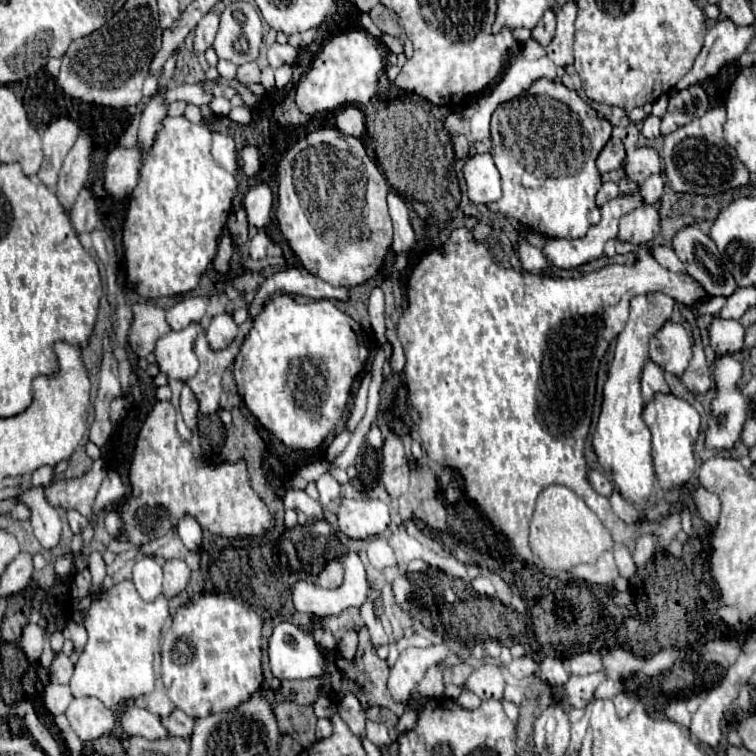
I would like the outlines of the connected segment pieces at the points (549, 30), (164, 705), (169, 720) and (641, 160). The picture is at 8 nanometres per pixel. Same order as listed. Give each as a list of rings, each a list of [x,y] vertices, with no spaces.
[[[546,10],[544,16],[542,16],[542,20],[540,20],[540,22],[536,24],[536,28],[532,30],[532,36],[534,36],[534,40],[538,40],[542,46],[546,46],[546,44],[552,40],[552,36],[554,36],[554,28],[556,28],[556,16],[554,16],[552,10]]]
[[[158,678],[158,682],[156,682],[156,690],[154,690],[150,696],[140,696],[140,698],[136,698],[136,704],[138,704],[140,708],[150,710],[150,712],[156,714],[156,716],[166,716],[166,714],[170,714],[170,712],[174,710],[174,704],[166,698],[166,692],[164,692],[164,686],[162,686],[160,678]]]
[[[174,710],[170,716],[160,718],[162,726],[168,730],[170,736],[184,736],[190,738],[190,732],[194,728],[194,718],[186,716],[182,710]]]
[[[648,146],[636,148],[628,152],[624,160],[624,168],[626,168],[626,174],[636,184],[642,184],[648,176],[660,174],[660,156],[654,148],[648,148]]]

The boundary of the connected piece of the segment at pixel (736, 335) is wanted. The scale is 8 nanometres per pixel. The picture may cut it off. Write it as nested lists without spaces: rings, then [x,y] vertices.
[[[714,318],[710,328],[710,346],[714,352],[742,352],[746,328],[740,320]]]

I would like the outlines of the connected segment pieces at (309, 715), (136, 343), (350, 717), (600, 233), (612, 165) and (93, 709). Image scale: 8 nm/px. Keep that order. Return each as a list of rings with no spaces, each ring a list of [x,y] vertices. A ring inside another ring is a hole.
[[[280,702],[276,706],[276,718],[278,718],[280,730],[290,734],[304,748],[316,742],[316,716],[312,706]]]
[[[150,304],[150,309],[135,309],[132,326],[128,332],[128,346],[138,358],[146,358],[154,352],[156,340],[170,330],[166,322],[166,311]]]
[[[348,692],[348,694],[344,694],[344,696],[340,698],[340,702],[338,702],[338,714],[340,714],[340,718],[348,724],[348,728],[350,728],[358,738],[364,736],[366,712],[364,712],[364,708],[360,706],[358,698],[356,698],[352,692]]]
[[[634,194],[634,196],[618,196],[618,198],[610,200],[610,202],[606,202],[606,204],[602,206],[602,220],[600,220],[600,224],[594,226],[594,228],[590,228],[590,232],[586,232],[584,238],[580,238],[580,240],[558,240],[558,238],[552,238],[552,240],[548,240],[548,242],[544,244],[542,254],[544,254],[554,266],[558,266],[558,268],[562,268],[562,270],[574,270],[574,268],[578,268],[578,266],[582,266],[582,264],[588,264],[588,262],[600,258],[606,240],[610,240],[610,238],[614,238],[614,236],[618,234],[618,222],[620,222],[620,218],[622,218],[626,212],[630,212],[632,208],[638,208],[638,204],[642,204],[642,198],[640,198],[638,194]]]
[[[608,144],[604,150],[602,150],[602,156],[596,160],[598,162],[598,170],[600,172],[610,172],[610,170],[616,170],[622,162],[622,154],[618,152],[618,144]],[[616,156],[616,158],[614,158]]]
[[[74,698],[66,710],[66,718],[78,738],[84,742],[110,734],[116,722],[114,712],[94,698]]]

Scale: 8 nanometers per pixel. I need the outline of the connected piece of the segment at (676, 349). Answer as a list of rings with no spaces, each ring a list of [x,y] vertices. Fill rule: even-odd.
[[[666,322],[650,340],[650,360],[662,370],[682,376],[692,358],[692,338],[682,324]]]

